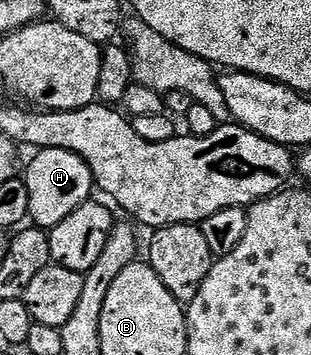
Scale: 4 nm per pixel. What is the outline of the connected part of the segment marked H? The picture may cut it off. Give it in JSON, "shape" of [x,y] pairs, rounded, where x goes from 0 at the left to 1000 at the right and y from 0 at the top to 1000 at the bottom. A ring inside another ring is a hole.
{"shape":[[[148,420],[119,423],[116,437],[90,459],[90,473],[74,473],[71,501],[96,544],[96,589],[90,592],[100,625],[132,645],[164,645],[180,639],[238,589],[251,589],[267,572],[286,569],[299,558],[302,518],[296,510],[296,482],[238,431],[212,420]]]}

